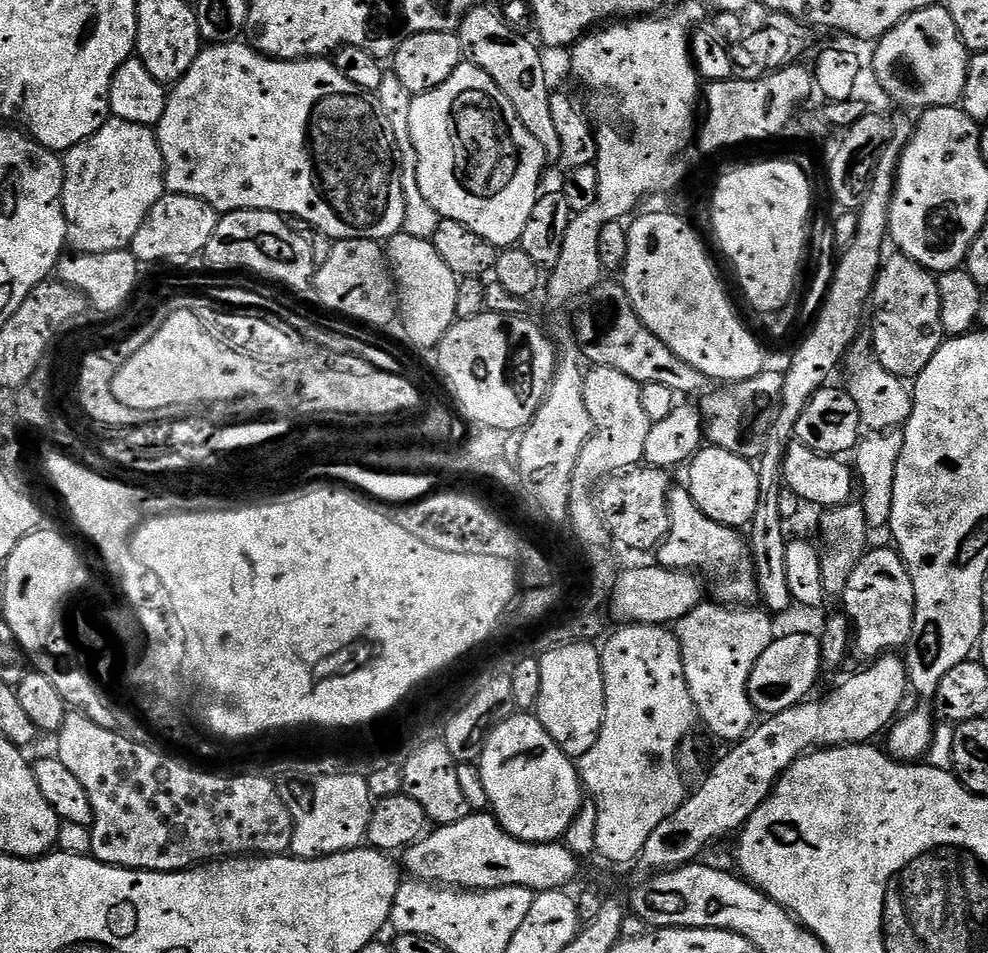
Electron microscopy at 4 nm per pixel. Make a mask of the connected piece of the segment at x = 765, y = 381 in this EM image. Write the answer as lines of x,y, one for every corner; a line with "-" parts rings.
768,370
749,380
716,386
703,393
698,411
707,443
713,448
730,450
744,460
759,461
764,435
771,431
772,424
780,415
780,391
783,386
783,375
779,371

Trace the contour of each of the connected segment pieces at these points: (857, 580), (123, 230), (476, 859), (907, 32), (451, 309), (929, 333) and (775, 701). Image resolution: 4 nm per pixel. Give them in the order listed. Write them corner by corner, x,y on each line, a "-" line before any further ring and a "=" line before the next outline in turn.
873,547
864,553
846,582
842,602
843,613
851,621
855,651
857,648
867,658
895,653
903,649
912,637
916,595
908,568
895,547
=
117,126
114,130
106,130
99,128
90,138
86,138
82,142
78,142
78,146
69,148
63,153
64,161
64,217
68,220
68,239
67,243
74,246
73,249
79,250
81,253
106,254
107,251
122,251
131,245
134,234
138,234
138,230
142,226
142,222
150,214
150,210
156,205
160,199
166,194
164,187
164,159
162,158
162,150
156,141
156,133
148,126
134,126
130,130
125,130
123,126
=
469,814
458,822
432,831
402,852
403,871
411,879
423,880
425,884
439,884
457,890
522,886
537,893
563,889
580,872
575,854
564,842
522,842
511,836
491,814
=
947,7
923,8
875,41
872,68
880,88
904,108
946,108
961,103
970,53
=
403,234
393,236
386,244
386,259
398,293
398,316
401,321
404,319
403,335
414,342
436,347
446,330
457,321
457,276
438,258
438,250
434,250
431,240
=
889,255
881,264
876,284
872,287
870,308
876,311
876,329
870,332
874,360
890,370
890,374
915,378
926,370
930,358
938,354
940,345
946,339
942,326
942,306
937,277
908,256
895,255
=
798,633
773,639
772,645
764,651
762,658
758,658
750,674
748,697
757,713
765,717
773,716
787,708
794,708
805,698
811,697
812,687
820,674
822,675
820,642
815,635

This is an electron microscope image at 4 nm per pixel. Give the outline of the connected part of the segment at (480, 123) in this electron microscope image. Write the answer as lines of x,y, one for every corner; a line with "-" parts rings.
461,62
442,86
413,95
410,136
416,160
414,179
422,190
422,198
434,206
439,216
470,226
474,234
486,238
486,242
498,250
519,245
522,230
526,230
526,222
530,222
530,214
542,192
540,175
544,172
546,157
538,138
518,122
510,98
498,90
494,78
477,64

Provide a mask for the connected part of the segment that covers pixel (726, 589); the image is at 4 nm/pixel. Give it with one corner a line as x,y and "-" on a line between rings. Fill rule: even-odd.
676,486
669,491
668,513
670,530
668,537
655,549
655,563
662,568
671,568
673,572
695,570
709,581
712,579
716,583
715,599
725,606
751,605
757,599
758,593
749,541
743,535
740,537
741,533
737,529
722,522
714,522
714,518
706,518
706,514
698,510
687,487

